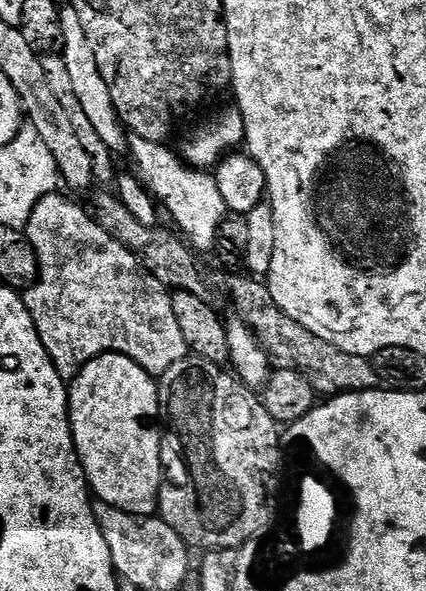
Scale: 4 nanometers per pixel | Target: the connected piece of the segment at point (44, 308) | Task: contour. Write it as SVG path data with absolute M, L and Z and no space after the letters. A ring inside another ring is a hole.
M61 192L49 193L47 197L40 199L40 203L36 203L34 214L30 216L30 221L26 224L24 230L27 239L32 243L32 247L38 256L38 279L25 290L26 306L32 315L32 323L36 323L36 331L40 335L40 339L44 343L56 371L64 379L73 379L92 359L101 357L104 353L122 353L140 367L144 367L152 375L167 373L173 365L185 361L188 356L184 334L180 331L180 325L173 311L171 290L162 285L160 279L156 279L147 271L146 266L139 261L135 253L125 249L116 239L112 239L112 235L108 235L108 231L104 231L104 227L99 225L89 212L86 214L76 202L69 201L68 198L62 196Z

